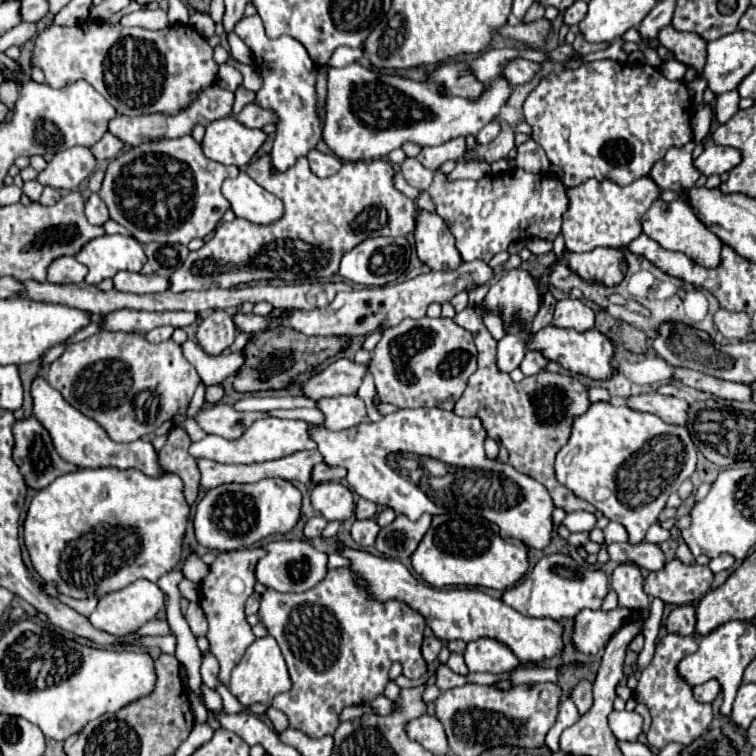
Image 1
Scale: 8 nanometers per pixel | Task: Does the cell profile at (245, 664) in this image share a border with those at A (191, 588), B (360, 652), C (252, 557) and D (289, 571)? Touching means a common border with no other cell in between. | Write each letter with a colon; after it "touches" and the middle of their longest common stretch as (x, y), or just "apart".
A: apart
B: touches (286, 666)
C: touches (238, 662)
D: apart

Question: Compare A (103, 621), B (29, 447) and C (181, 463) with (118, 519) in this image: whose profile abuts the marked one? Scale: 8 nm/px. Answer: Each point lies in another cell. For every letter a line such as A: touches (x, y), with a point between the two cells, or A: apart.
A: touches (128, 584)
B: touches (56, 478)
C: touches (182, 486)

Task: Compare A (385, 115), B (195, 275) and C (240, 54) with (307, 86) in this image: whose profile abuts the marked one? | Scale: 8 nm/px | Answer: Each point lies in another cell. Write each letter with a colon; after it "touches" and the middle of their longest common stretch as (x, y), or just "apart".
A: touches (321, 129)
B: touches (287, 168)
C: touches (246, 46)

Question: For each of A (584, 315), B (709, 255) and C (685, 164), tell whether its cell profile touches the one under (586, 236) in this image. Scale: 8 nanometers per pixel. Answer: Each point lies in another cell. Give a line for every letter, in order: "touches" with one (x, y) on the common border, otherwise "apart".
A: apart
B: touches (645, 212)
C: touches (655, 182)

